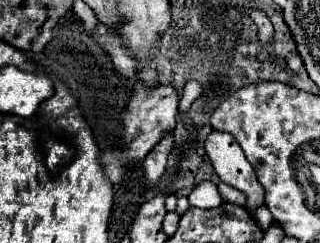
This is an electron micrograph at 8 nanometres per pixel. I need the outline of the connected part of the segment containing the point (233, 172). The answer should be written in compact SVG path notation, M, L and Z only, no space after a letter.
M211 131L211 135L205 141L205 153L209 155L209 159L213 159L213 167L219 179L247 195L249 211L263 205L265 197L263 185L259 185L255 169L243 157L241 147L235 143L231 135L221 131Z

